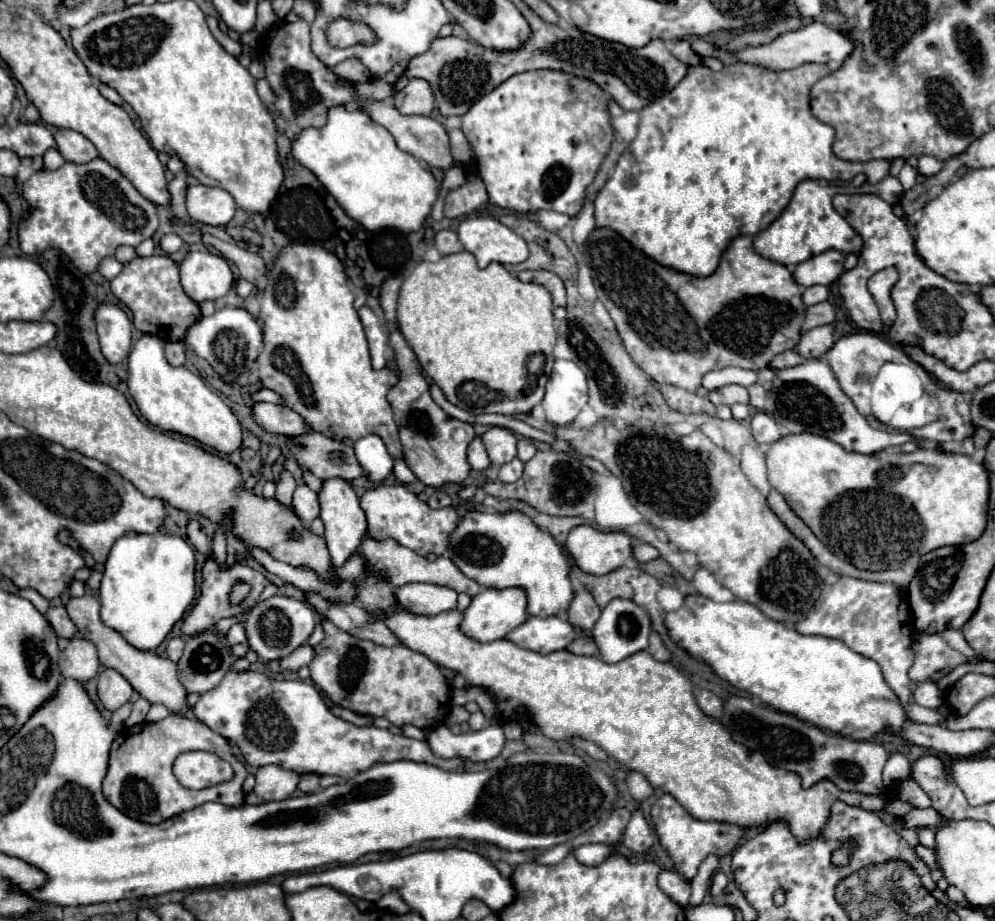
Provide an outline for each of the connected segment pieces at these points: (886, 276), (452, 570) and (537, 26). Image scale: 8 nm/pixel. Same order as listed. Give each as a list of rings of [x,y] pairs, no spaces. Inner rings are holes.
[[[893,267],[877,271],[869,279],[869,293],[873,295],[873,299],[875,299],[875,303],[881,311],[883,324],[887,326],[892,324],[897,317],[895,305],[893,305],[893,299],[891,299],[891,287],[897,283],[898,279],[898,272]]]
[[[367,535],[363,541],[361,541],[361,553],[363,557],[369,561],[371,565],[371,571],[379,573],[379,575],[385,575],[393,585],[405,585],[405,583],[413,583],[413,581],[423,581],[423,583],[435,583],[435,585],[445,585],[445,587],[451,587],[455,591],[463,591],[463,593],[469,593],[471,597],[481,593],[481,585],[469,577],[465,577],[457,567],[455,563],[449,559],[449,557],[437,557],[435,561],[427,561],[425,557],[417,555],[415,551],[409,551],[407,547],[401,547],[395,539],[373,539],[371,535]]]
[[[527,7],[527,21],[533,29],[533,35],[519,51],[499,53],[499,51],[479,47],[473,41],[461,37],[435,39],[425,55],[419,55],[409,63],[405,75],[409,79],[413,77],[425,79],[431,85],[439,113],[443,117],[451,117],[451,115],[465,115],[475,101],[491,93],[509,77],[523,71],[553,69],[553,71],[563,71],[575,77],[589,79],[597,83],[611,99],[615,99],[619,107],[633,109],[633,111],[643,109],[651,101],[665,95],[665,91],[671,91],[687,73],[687,65],[681,63],[677,57],[673,57],[665,41],[661,39],[655,39],[641,49],[629,49],[625,45],[603,41],[595,35],[583,33],[575,27],[561,29],[557,25],[545,23],[529,7]]]

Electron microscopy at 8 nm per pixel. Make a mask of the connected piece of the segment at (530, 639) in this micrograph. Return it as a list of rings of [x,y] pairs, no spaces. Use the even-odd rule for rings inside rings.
[[[529,617],[523,625],[513,629],[505,639],[515,645],[537,651],[553,653],[565,649],[575,639],[575,627],[561,617]]]

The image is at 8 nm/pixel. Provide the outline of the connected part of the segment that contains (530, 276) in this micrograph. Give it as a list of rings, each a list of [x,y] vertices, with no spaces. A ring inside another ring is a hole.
[[[521,271],[517,277],[521,281],[533,281],[537,285],[543,285],[551,293],[553,305],[565,307],[565,285],[555,273],[551,273],[551,271]]]

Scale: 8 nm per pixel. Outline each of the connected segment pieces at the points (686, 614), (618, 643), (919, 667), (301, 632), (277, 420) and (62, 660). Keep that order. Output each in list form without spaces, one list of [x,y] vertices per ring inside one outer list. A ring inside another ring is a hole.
[[[689,595],[679,611],[667,613],[665,625],[669,627],[671,639],[677,645],[687,649],[695,659],[709,663],[721,679],[729,681],[731,685],[743,691],[749,691],[751,695],[757,695],[765,705],[795,715],[797,719],[813,723],[821,729],[829,729],[833,733],[865,741],[883,733],[885,729],[891,729],[897,735],[909,721],[905,707],[899,703],[897,695],[885,683],[881,667],[873,659],[867,659],[851,651],[845,643],[837,639],[797,633],[785,627],[783,623],[765,617],[751,603],[717,603],[703,595]]]
[[[613,599],[603,611],[601,617],[597,619],[595,627],[593,627],[593,639],[599,647],[601,659],[607,663],[617,663],[637,651],[647,649],[647,639],[651,633],[651,621],[649,621],[649,613],[639,607],[637,603],[629,601],[629,599]]]
[[[917,633],[911,643],[915,661],[909,669],[909,679],[915,683],[937,679],[941,673],[955,669],[961,663],[967,663],[963,653],[951,649],[939,633]]]
[[[273,595],[257,603],[245,621],[249,647],[267,661],[283,659],[289,653],[293,653],[297,647],[305,645],[305,641],[313,633],[313,627],[315,627],[315,613],[311,611],[311,607],[303,601],[297,601],[285,595]]]
[[[257,403],[253,409],[253,419],[267,431],[267,433],[277,433],[285,437],[297,437],[311,433],[313,429],[289,407],[273,405],[273,403]]]
[[[73,637],[59,657],[59,669],[63,677],[77,679],[83,683],[95,677],[99,671],[99,659],[93,643],[81,637]]]

